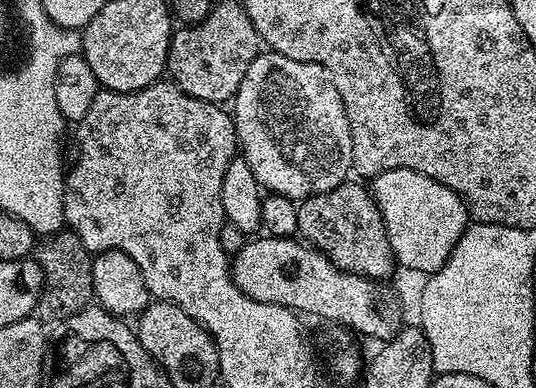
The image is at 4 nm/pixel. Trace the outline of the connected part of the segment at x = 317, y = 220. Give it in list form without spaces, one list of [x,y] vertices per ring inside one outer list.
[[[343,183],[328,193],[307,197],[298,205],[298,233],[301,240],[320,250],[337,269],[346,273],[355,273],[361,277],[370,277],[374,281],[382,281],[394,273],[396,262],[394,252],[388,243],[388,231],[384,227],[384,219],[378,210],[371,190],[362,185]]]

